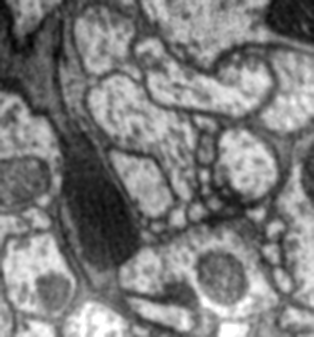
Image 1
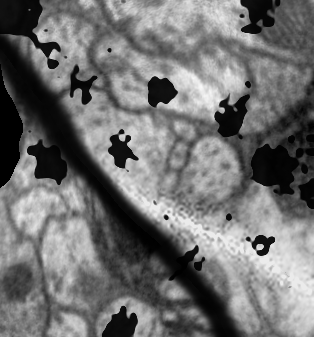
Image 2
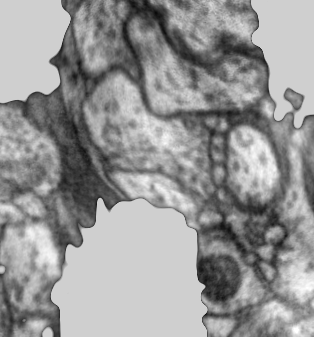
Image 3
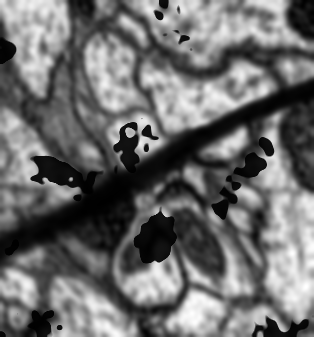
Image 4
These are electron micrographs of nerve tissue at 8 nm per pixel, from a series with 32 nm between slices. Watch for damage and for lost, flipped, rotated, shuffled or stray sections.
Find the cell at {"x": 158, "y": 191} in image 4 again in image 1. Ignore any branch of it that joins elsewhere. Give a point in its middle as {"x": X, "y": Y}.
{"x": 133, "y": 120}

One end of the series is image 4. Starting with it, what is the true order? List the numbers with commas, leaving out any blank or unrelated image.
4, 3, 2, 1

